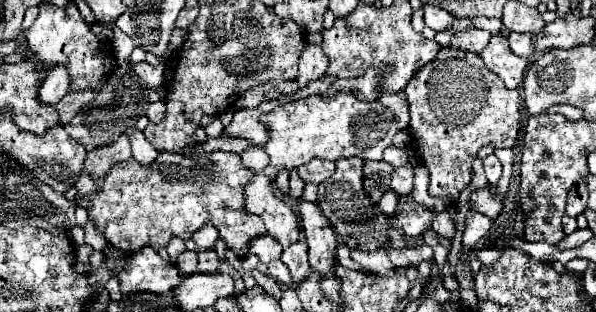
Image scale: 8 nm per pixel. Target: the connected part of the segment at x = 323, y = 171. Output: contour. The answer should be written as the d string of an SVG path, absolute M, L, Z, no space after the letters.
M311 158L307 164L301 164L297 168L297 174L301 176L303 182L315 182L315 184L327 180L333 172L335 172L335 164L321 158Z

